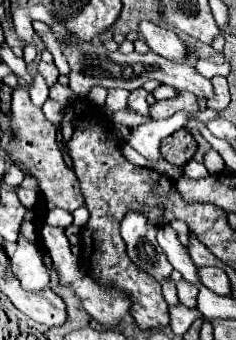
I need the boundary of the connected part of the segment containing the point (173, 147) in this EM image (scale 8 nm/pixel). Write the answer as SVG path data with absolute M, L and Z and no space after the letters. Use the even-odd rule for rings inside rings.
M187 128L173 132L161 140L161 156L173 166L185 166L197 150L197 142Z

